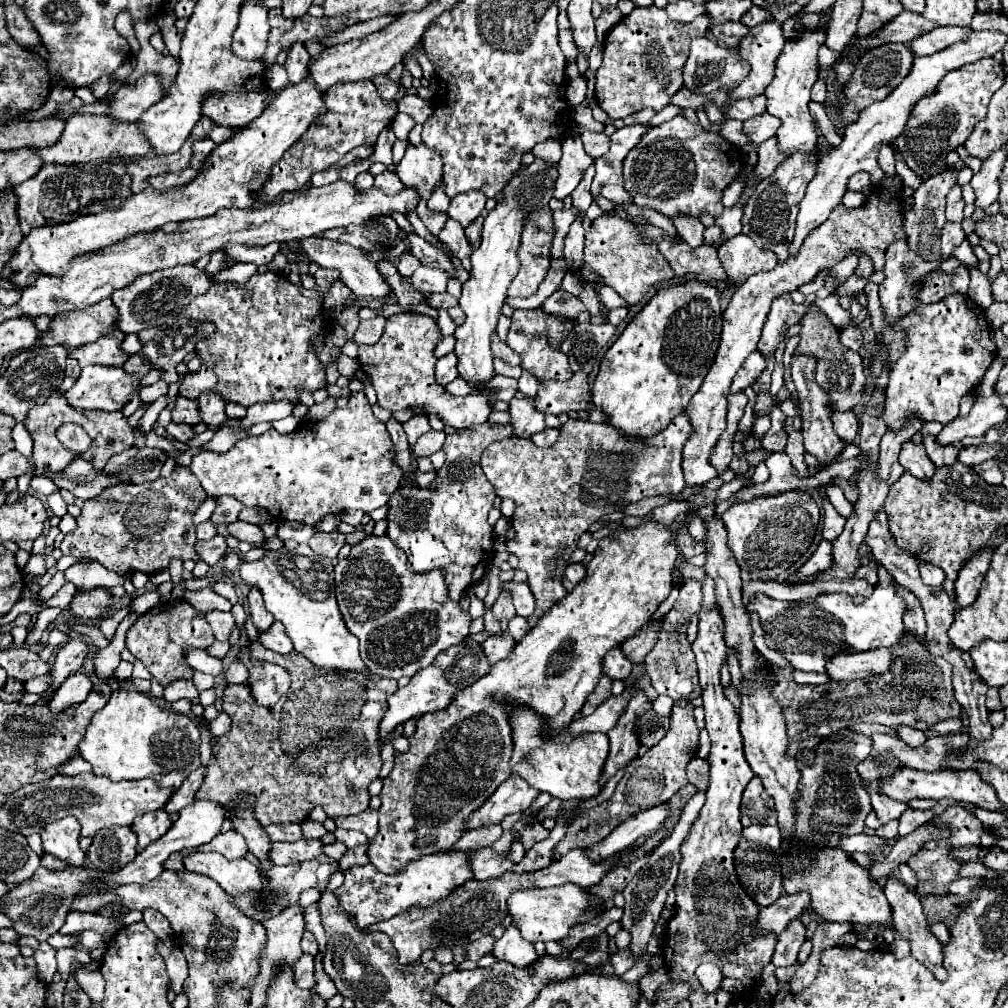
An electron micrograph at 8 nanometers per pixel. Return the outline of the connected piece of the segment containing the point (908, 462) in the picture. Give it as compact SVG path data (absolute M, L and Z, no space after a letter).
M911 440L903 442L899 452L899 462L905 466L909 474L915 474L917 478L927 480L935 472L935 464L927 458L923 446L915 446Z

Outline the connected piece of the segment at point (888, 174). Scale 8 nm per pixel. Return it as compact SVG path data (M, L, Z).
M883 146L879 150L879 166L885 172L885 178L895 178L895 158L889 156L891 154L891 146Z

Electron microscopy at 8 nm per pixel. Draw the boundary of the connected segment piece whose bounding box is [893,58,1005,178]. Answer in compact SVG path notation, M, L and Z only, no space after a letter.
M983 58L979 62L961 66L961 70L947 72L937 84L935 92L923 96L915 104L907 126L903 128L903 134L899 134L899 138L895 138L893 142L893 150L903 156L905 164L915 172L917 178L923 178L923 174L935 176L945 172L947 154L965 144L975 124L985 118L987 104L995 90L1003 86L1003 82L1005 70L993 58Z

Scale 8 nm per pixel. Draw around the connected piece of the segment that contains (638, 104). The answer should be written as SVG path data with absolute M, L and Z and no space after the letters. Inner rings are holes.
M645 6L645 8L633 8L631 14L623 16L617 26L613 26L603 42L603 62L597 70L597 82L595 82L595 100L597 104L609 114L609 118L619 120L627 118L633 112L639 112L643 108L663 110L671 102L671 94L675 90L683 88L683 66L689 56L689 44L693 36L703 36L709 28L709 16L703 14L691 24L673 22L665 10L659 10L657 6Z

